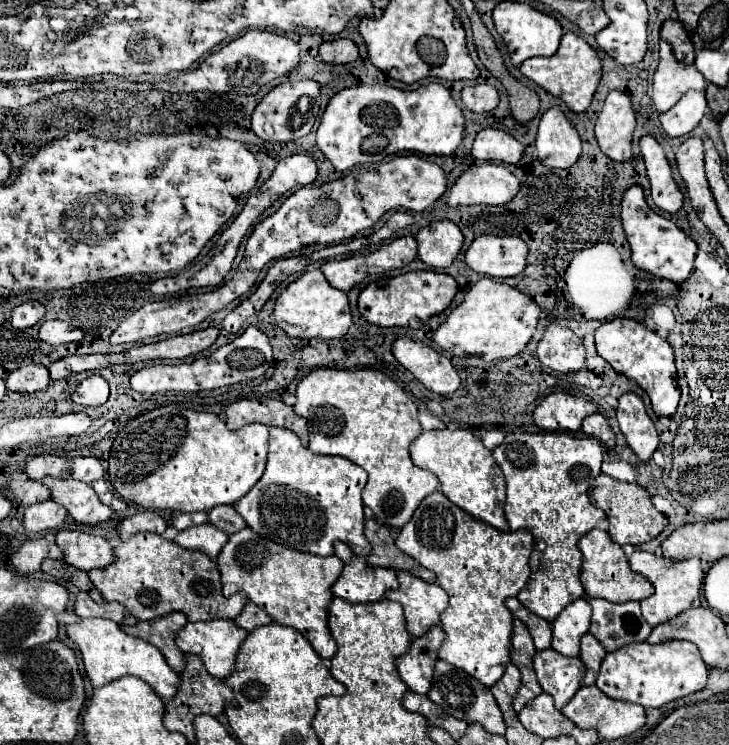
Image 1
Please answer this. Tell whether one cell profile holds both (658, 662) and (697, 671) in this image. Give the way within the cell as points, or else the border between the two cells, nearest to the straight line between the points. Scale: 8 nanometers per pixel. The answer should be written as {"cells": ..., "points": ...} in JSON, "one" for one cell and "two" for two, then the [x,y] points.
{"cells":"one","points":[[680,664]]}

